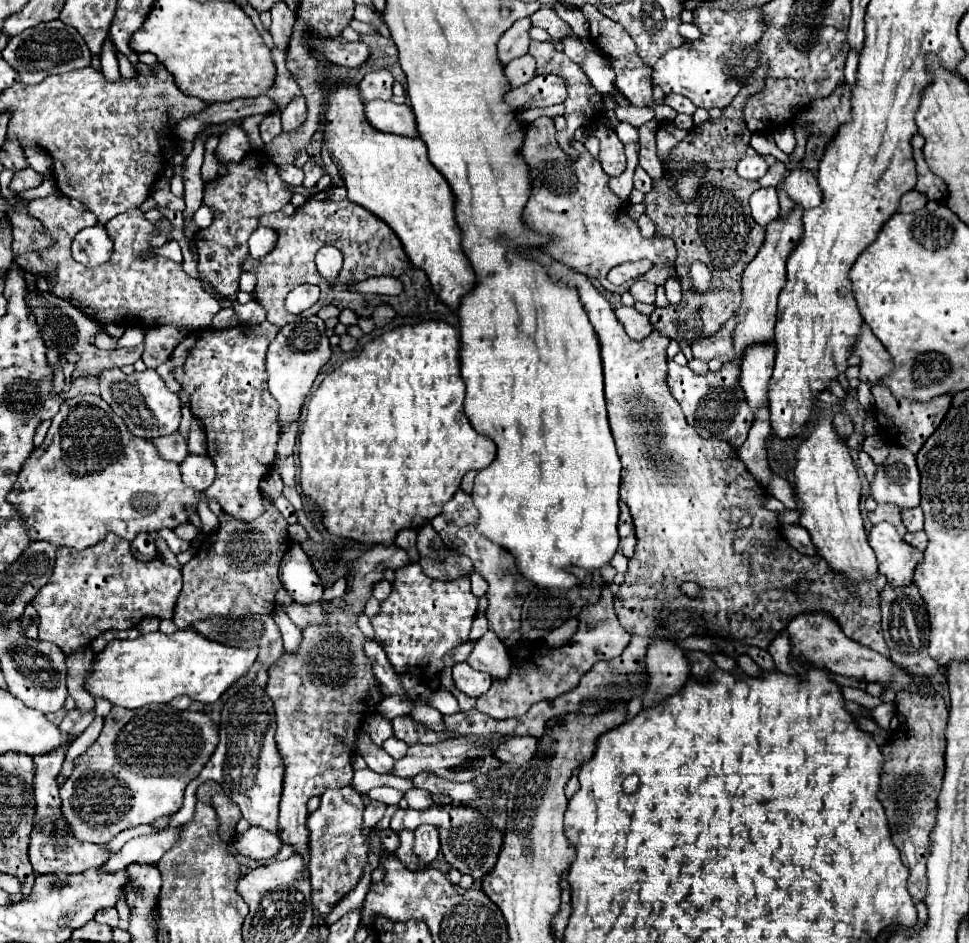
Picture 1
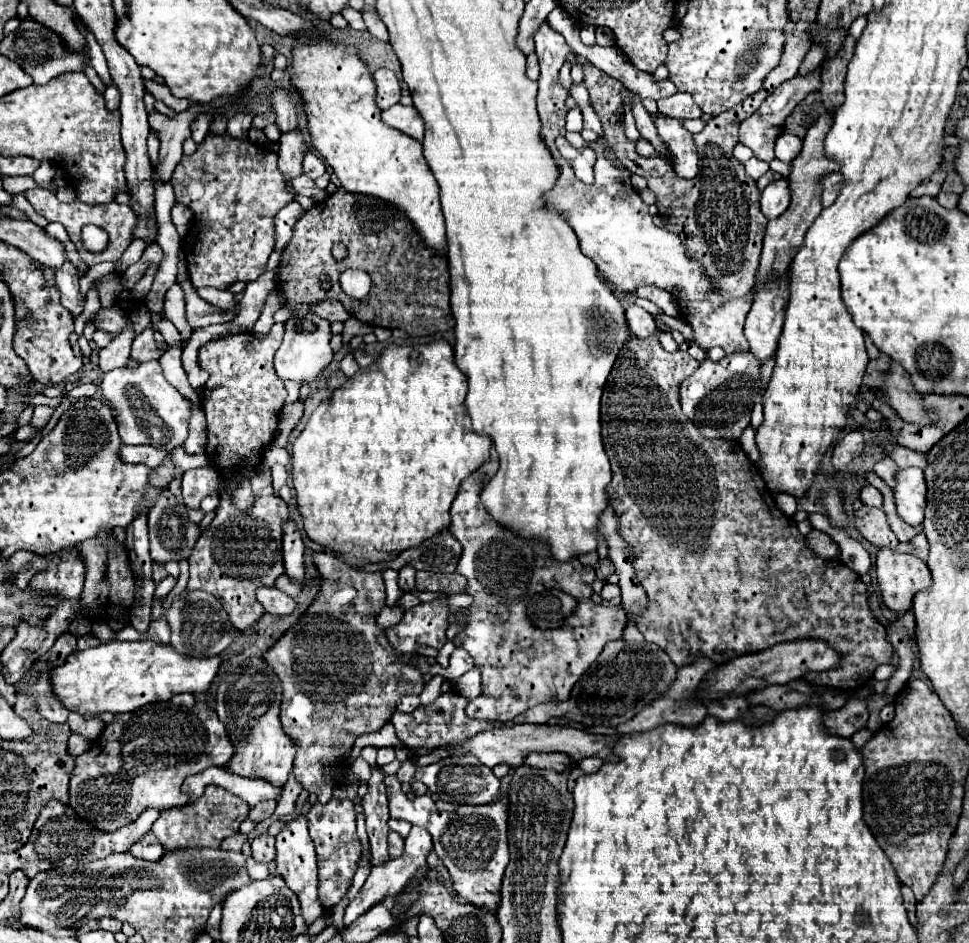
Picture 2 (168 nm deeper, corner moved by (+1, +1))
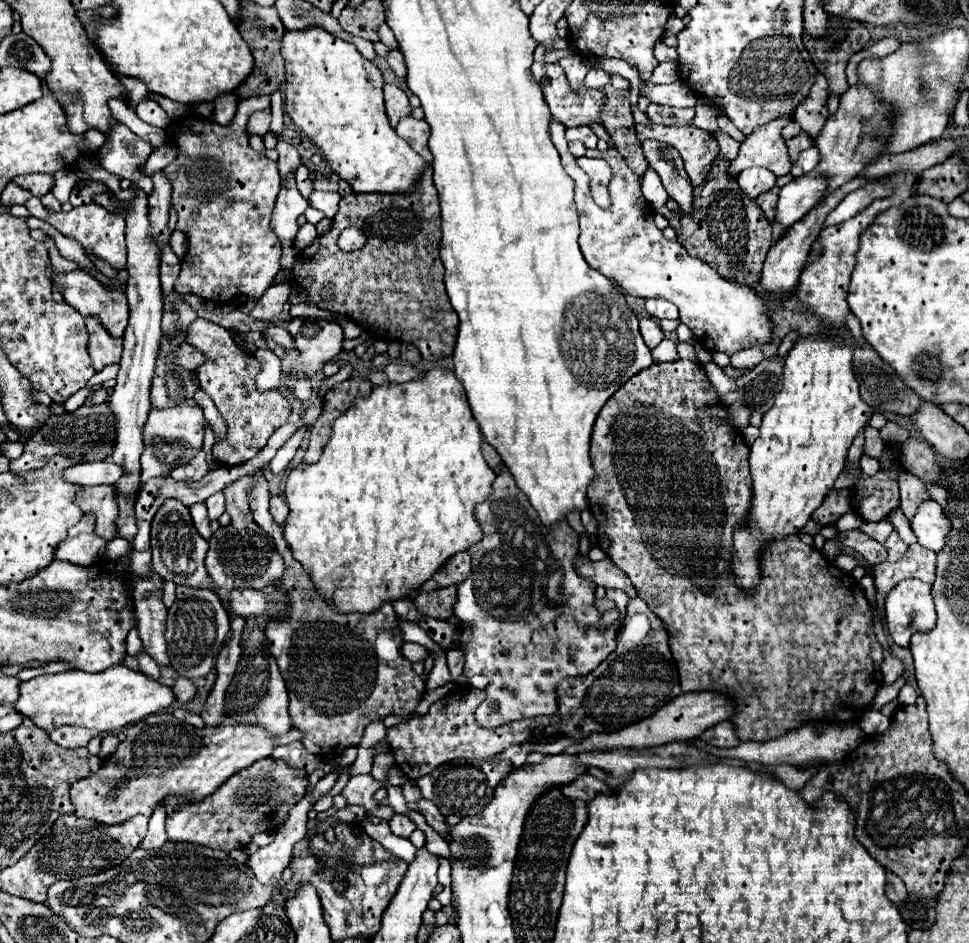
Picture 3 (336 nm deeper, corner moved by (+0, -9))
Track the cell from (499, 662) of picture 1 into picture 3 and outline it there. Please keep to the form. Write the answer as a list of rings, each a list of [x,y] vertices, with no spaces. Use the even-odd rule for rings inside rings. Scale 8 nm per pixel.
[[[450,649],[446,653],[446,657],[448,657],[448,669],[450,669],[452,679],[458,679],[458,675],[460,675],[460,651],[458,649]]]

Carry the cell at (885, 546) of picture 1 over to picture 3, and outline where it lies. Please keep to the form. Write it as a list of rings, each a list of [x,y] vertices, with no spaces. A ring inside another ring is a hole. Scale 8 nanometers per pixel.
[[[904,579],[888,591],[884,601],[886,627],[896,645],[908,647],[914,631],[932,629],[936,623],[930,583]]]

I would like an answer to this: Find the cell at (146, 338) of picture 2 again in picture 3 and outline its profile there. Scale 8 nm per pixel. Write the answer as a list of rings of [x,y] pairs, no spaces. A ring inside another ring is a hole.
[[[188,343],[178,347],[176,355],[178,355],[178,365],[188,371],[194,371],[194,367],[198,367],[198,363],[202,363],[202,353],[198,349],[190,347]]]

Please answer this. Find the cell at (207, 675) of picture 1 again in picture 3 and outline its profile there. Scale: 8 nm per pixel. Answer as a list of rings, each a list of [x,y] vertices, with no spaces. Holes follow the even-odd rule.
[[[118,663],[100,673],[70,669],[58,675],[40,675],[24,681],[20,683],[20,699],[14,707],[22,715],[34,719],[34,723],[44,727],[48,733],[60,725],[76,725],[98,733],[112,733],[144,719],[146,715],[172,707],[174,701],[176,695],[170,687],[150,679],[142,671],[134,671],[128,665]]]

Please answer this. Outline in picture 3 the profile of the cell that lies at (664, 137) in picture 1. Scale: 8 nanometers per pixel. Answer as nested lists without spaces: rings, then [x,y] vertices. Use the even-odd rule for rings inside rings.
[[[640,123],[636,125],[636,135],[640,141],[656,139],[672,145],[684,159],[684,169],[692,181],[692,185],[702,185],[708,175],[710,163],[720,153],[718,143],[712,133],[702,131],[694,125],[656,125],[656,123]]]

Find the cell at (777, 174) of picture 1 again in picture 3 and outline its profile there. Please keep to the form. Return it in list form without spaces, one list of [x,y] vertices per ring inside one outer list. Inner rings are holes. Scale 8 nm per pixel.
[[[774,185],[770,191],[762,193],[756,203],[762,207],[766,219],[774,219],[774,207],[776,207],[776,201],[778,201],[778,185]]]

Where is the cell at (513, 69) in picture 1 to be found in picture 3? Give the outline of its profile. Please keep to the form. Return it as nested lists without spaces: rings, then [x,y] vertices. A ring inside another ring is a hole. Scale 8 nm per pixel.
[[[532,63],[532,75],[544,91],[550,113],[562,121],[562,125],[578,127],[590,125],[590,121],[600,123],[600,105],[604,103],[602,89],[582,87],[580,93],[570,91],[560,65]]]

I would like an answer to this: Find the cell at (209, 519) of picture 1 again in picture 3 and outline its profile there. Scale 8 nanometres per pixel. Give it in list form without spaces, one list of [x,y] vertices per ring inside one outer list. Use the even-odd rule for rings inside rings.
[[[218,493],[218,495],[208,497],[208,499],[206,499],[206,507],[208,507],[210,519],[218,519],[218,517],[224,513],[224,495]]]

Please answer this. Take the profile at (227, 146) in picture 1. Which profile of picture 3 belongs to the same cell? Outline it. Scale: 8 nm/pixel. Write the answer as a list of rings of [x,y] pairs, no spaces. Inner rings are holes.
[[[270,109],[256,111],[248,121],[248,135],[266,135],[270,131]]]

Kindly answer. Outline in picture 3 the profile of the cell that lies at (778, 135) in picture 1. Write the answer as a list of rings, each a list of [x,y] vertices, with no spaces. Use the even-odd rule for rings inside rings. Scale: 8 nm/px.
[[[810,147],[810,149],[806,149],[806,151],[802,151],[798,155],[798,159],[796,159],[794,165],[802,167],[804,173],[810,173],[814,169],[814,163],[818,163],[818,151],[814,151],[814,147]]]

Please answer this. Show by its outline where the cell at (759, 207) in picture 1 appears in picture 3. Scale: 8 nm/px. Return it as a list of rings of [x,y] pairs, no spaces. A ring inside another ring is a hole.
[[[814,171],[790,181],[780,189],[774,221],[782,227],[794,225],[806,211],[810,211],[810,207],[814,207],[814,195],[818,195],[818,179],[814,179]]]

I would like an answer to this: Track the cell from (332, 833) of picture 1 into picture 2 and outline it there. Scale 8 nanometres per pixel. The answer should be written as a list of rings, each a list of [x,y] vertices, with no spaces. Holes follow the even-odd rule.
[[[335,797],[327,805],[315,803],[307,813],[309,835],[315,843],[317,865],[319,865],[319,897],[325,909],[331,909],[345,897],[359,865],[361,845],[355,831],[355,815],[357,813],[353,801],[341,801]]]

